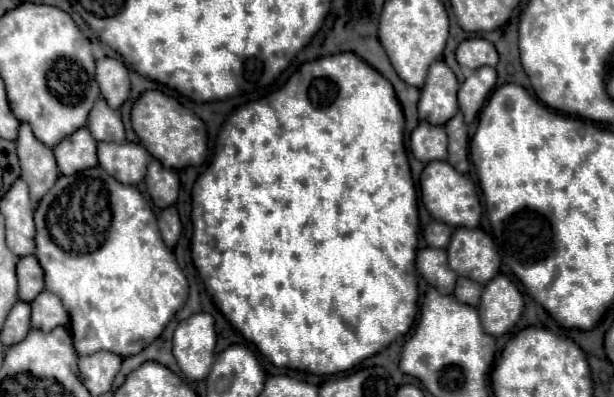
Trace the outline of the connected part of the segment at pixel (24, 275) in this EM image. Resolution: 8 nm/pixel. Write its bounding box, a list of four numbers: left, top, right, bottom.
[16,255,44,303]

